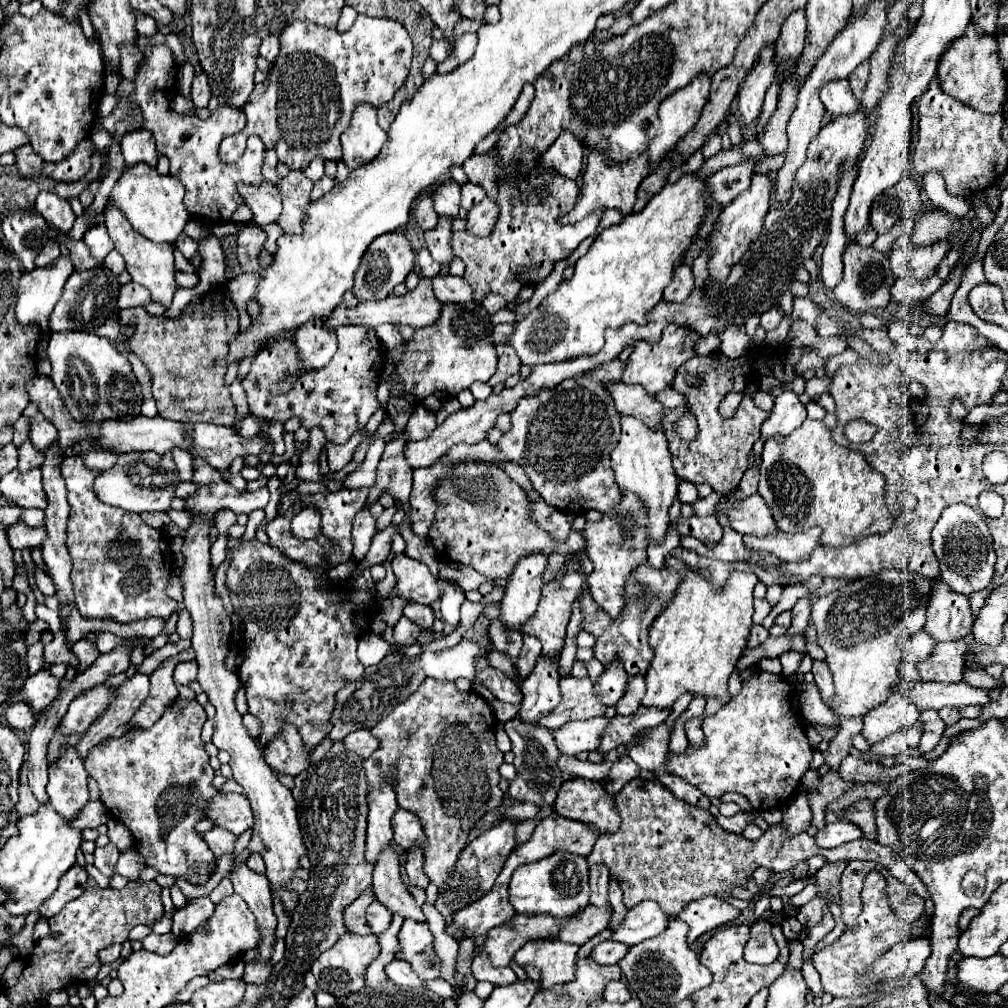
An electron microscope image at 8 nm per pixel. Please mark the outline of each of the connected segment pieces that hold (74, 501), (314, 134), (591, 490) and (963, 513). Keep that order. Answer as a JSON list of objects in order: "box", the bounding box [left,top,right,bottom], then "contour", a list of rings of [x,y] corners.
[{"box":[61,454,177,624],"contour":[[[83,454],[67,456],[61,464],[61,476],[67,486],[69,506],[71,506],[67,522],[67,548],[73,558],[71,580],[75,586],[77,608],[85,618],[111,618],[121,624],[151,616],[169,618],[177,608],[177,602],[167,596],[167,586],[173,570],[173,552],[169,546],[169,538],[165,536],[163,530],[147,526],[139,514],[123,512],[121,508],[103,504],[93,490],[93,482],[99,474],[101,470],[91,470],[83,464]]]},{"box":[219,14,413,170],"contour":[[[359,14],[355,24],[347,32],[319,28],[311,22],[295,20],[281,32],[281,52],[267,76],[265,82],[255,86],[251,98],[243,104],[246,116],[246,126],[239,133],[226,137],[219,147],[220,159],[228,164],[235,163],[246,148],[249,136],[257,134],[265,148],[273,148],[283,164],[289,164],[293,170],[305,168],[313,156],[321,156],[325,160],[339,160],[341,158],[341,142],[339,136],[347,128],[351,120],[351,112],[355,104],[367,100],[377,108],[393,100],[395,92],[403,86],[409,68],[411,68],[413,44],[397,20],[391,18],[371,18]]]},{"box":[495,358,625,514],"contour":[[[615,358],[615,360],[607,362],[607,364],[601,364],[601,366],[593,368],[593,370],[587,370],[585,374],[581,374],[581,376],[577,376],[577,378],[563,380],[557,388],[543,388],[541,392],[537,392],[537,394],[533,394],[533,396],[521,398],[519,404],[517,404],[517,408],[511,412],[511,430],[505,432],[505,434],[499,438],[499,442],[495,444],[495,448],[497,448],[499,454],[501,454],[501,458],[519,464],[519,466],[525,470],[525,474],[529,476],[529,480],[533,482],[535,490],[543,496],[543,500],[545,500],[549,506],[559,508],[561,512],[571,512],[571,514],[583,514],[583,512],[587,512],[587,510],[611,512],[611,510],[615,510],[615,508],[619,506],[619,502],[621,502],[621,492],[619,492],[619,488],[617,488],[617,484],[615,484],[615,476],[613,476],[613,470],[611,470],[611,458],[609,458],[609,454],[613,452],[615,444],[619,442],[619,418],[621,418],[621,414],[617,412],[615,402],[613,402],[613,398],[611,398],[611,394],[609,394],[609,390],[607,390],[605,384],[607,384],[607,382],[619,382],[621,376],[623,376],[623,370],[625,370],[625,362],[621,362],[619,358]]]},{"box":[931,504,995,596],"contour":[[[965,504],[947,506],[931,532],[931,538],[933,550],[941,564],[941,582],[947,584],[953,592],[969,596],[977,590],[985,590],[991,584],[995,572],[995,550],[987,524],[977,510]]]}]

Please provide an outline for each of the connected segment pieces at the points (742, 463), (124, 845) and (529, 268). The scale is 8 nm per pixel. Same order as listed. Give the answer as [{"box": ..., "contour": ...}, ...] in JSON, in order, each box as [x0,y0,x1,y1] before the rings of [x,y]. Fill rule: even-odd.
[{"box":[663,352,769,496],"contour":[[[713,352],[713,356],[695,356],[691,360],[687,360],[687,364],[683,364],[683,368],[679,368],[679,372],[675,374],[675,380],[673,380],[673,388],[683,392],[689,402],[685,406],[677,406],[677,408],[667,412],[667,420],[663,422],[663,430],[665,430],[667,440],[669,440],[669,452],[673,456],[673,468],[675,468],[677,478],[691,480],[693,484],[707,482],[707,484],[711,484],[713,490],[723,492],[727,496],[737,488],[743,472],[747,470],[749,450],[753,448],[755,440],[759,438],[761,424],[763,424],[763,420],[767,420],[769,412],[755,406],[751,396],[743,394],[745,384],[759,376],[757,354],[755,356],[745,354],[739,360],[727,360],[727,356],[719,356],[719,354],[721,352]],[[689,374],[699,376],[701,382],[697,386],[689,384],[687,382]],[[727,392],[741,392],[743,394],[743,400],[731,418],[725,418],[719,412],[719,404]],[[685,414],[693,414],[697,418],[697,426],[699,426],[697,438],[691,442],[685,442],[673,430],[675,422]]]},{"box":[107,820,133,852],"contour":[[[109,820],[107,822],[107,826],[109,826],[109,832],[107,832],[107,836],[109,836],[109,840],[121,850],[121,852],[125,852],[125,850],[129,850],[131,846],[133,846],[133,836],[131,836],[131,832],[129,832],[129,828],[125,826],[125,824],[121,824],[119,820]]]},{"box":[451,160,603,302],"contour":[[[539,160],[529,166],[521,162],[511,162],[503,168],[505,174],[499,180],[499,220],[493,226],[491,234],[485,238],[473,236],[469,230],[453,232],[451,246],[455,248],[455,256],[465,262],[463,278],[471,284],[475,292],[475,302],[481,302],[485,294],[497,292],[507,302],[513,302],[523,286],[535,286],[543,278],[547,278],[559,260],[567,260],[573,250],[589,236],[595,234],[603,208],[591,212],[581,222],[563,224],[561,218],[569,214],[569,210],[577,202],[579,186],[575,180],[555,172],[553,168],[545,170]]]}]

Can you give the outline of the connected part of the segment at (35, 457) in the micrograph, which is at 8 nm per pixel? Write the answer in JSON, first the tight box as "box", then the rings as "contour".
{"box":[17,440,45,472],"contour":[[[29,440],[25,444],[21,444],[17,448],[19,452],[19,470],[21,472],[27,472],[27,468],[35,468],[35,466],[41,466],[43,460],[45,460],[45,454],[39,452]]]}

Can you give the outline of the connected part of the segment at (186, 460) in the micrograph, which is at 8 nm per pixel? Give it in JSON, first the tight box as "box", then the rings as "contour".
{"box":[173,448,195,482],"contour":[[[175,448],[175,452],[173,452],[173,460],[175,460],[175,464],[177,464],[179,472],[181,472],[181,480],[183,480],[183,482],[191,480],[193,474],[195,474],[193,456],[191,456],[189,452],[179,452],[179,448]]]}

